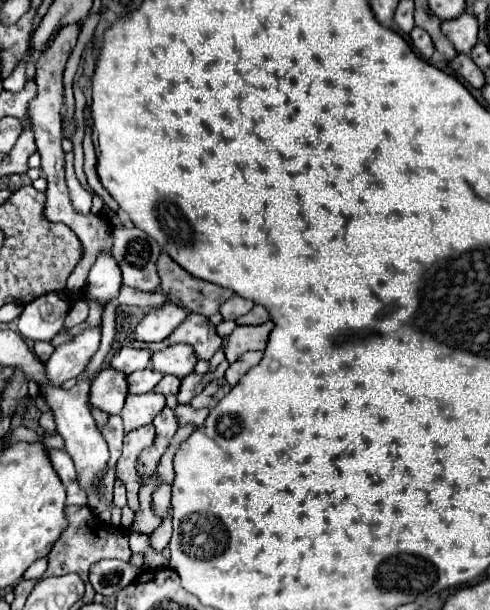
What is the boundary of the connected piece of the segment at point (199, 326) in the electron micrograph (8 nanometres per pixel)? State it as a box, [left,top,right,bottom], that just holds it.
[122,313,222,359]

